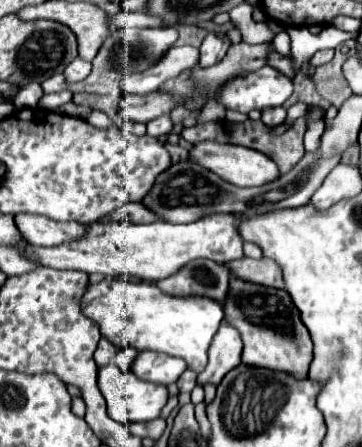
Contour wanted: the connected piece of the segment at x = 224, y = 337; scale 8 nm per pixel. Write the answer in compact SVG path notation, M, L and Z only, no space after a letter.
M223 321L209 349L209 365L197 377L197 381L201 385L209 381L217 385L227 371L231 371L241 363L241 351L243 351L241 333L237 333L237 329L233 329L231 325L227 325L227 321Z

